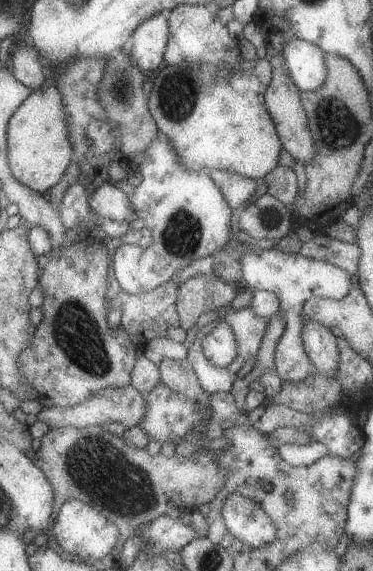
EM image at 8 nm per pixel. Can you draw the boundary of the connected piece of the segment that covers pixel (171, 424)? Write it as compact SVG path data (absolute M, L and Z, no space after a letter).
M161 381L143 397L146 414L138 425L147 434L148 441L173 443L179 451L184 447L183 436L196 424L206 425L205 414L198 414L193 402L172 392Z

